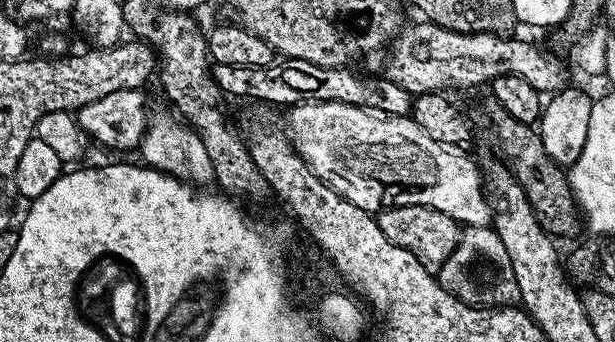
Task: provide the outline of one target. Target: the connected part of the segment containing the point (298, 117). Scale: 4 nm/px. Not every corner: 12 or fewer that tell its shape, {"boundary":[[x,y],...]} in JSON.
{"boundary":[[296,103],[291,146],[363,211],[488,226],[479,169],[406,115]]}

